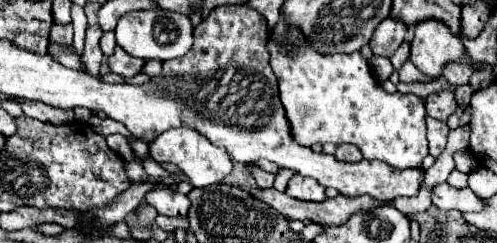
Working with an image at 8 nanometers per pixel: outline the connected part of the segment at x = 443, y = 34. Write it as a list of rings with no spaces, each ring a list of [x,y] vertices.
[[[434,18],[430,22],[418,22],[414,28],[410,60],[418,70],[434,78],[442,76],[442,68],[452,60],[472,65],[464,54],[460,38],[454,36],[444,22],[438,22]]]

